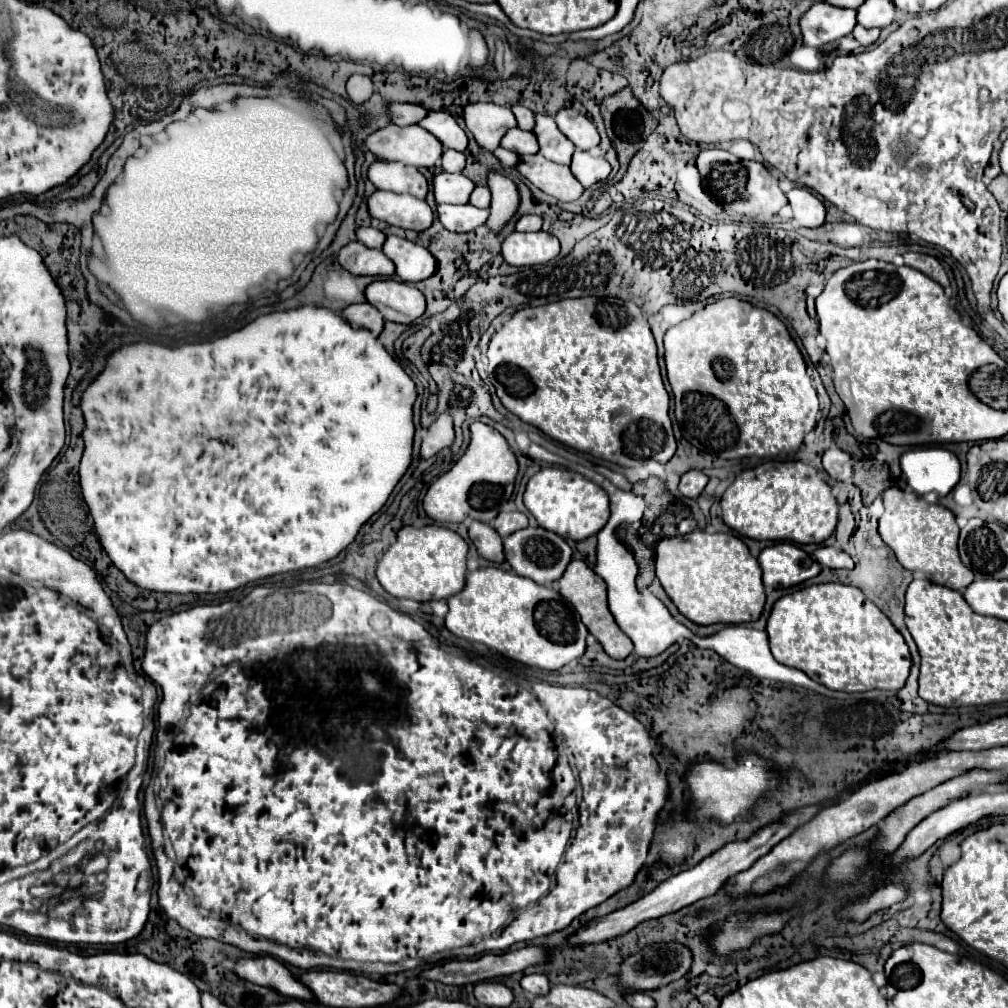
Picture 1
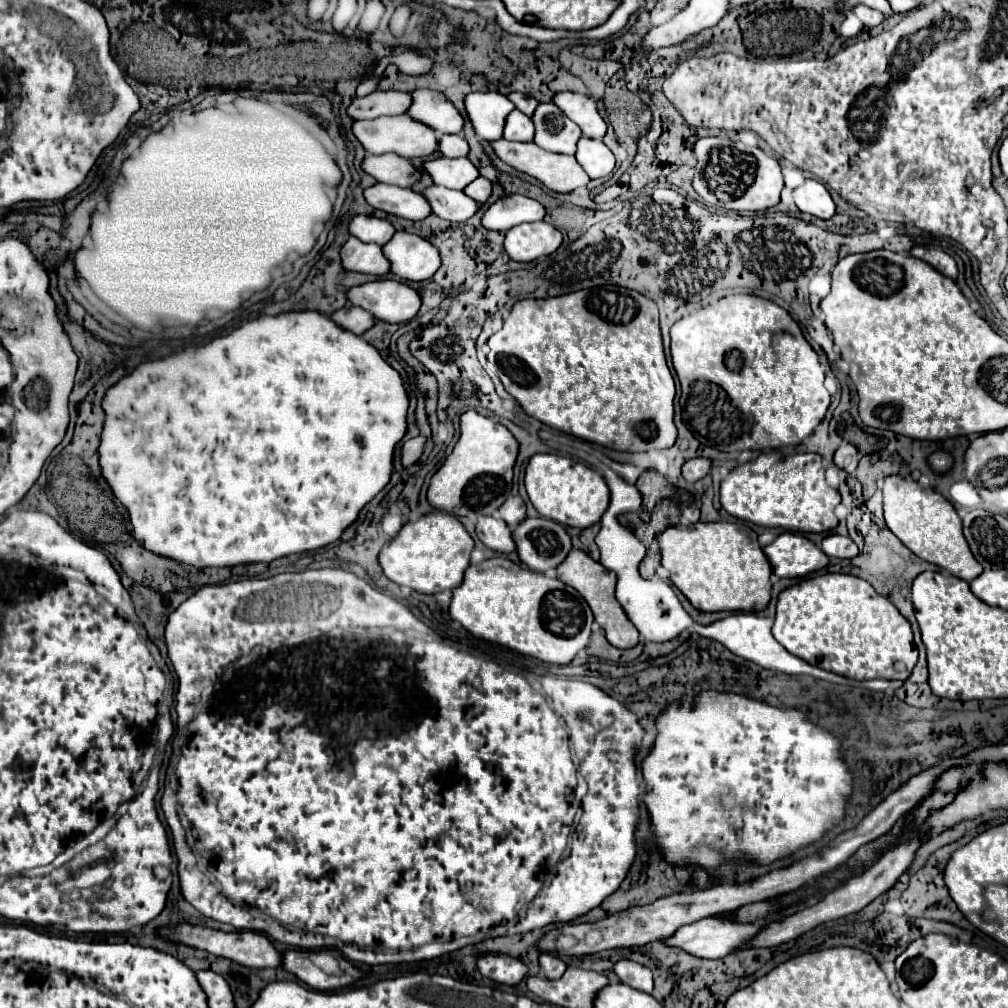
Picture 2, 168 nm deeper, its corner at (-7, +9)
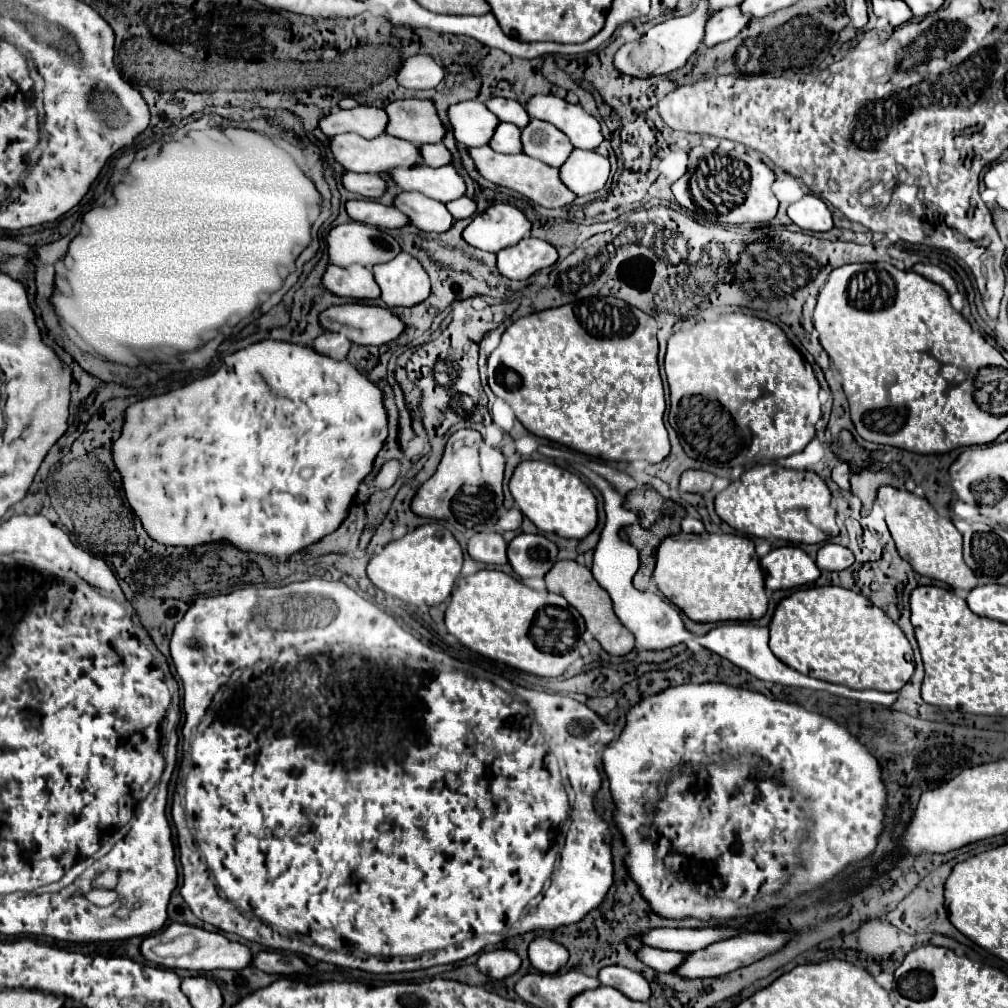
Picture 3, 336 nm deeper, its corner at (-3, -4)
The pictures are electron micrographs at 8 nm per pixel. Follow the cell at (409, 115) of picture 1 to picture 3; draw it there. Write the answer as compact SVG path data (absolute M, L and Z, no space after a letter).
M359 105L349 111L335 107L329 115L325 115L319 121L319 129L329 137L351 131L371 139L381 135L385 131L385 125L387 125L387 113L383 109L367 105Z

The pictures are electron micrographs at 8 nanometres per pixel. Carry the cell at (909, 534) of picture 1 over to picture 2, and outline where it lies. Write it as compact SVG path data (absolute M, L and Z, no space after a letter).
M899 474L887 476L883 484L883 508L887 528L921 560L937 564L967 582L983 572L963 538L961 518L957 516L953 504L939 492L923 488L913 478L903 478Z

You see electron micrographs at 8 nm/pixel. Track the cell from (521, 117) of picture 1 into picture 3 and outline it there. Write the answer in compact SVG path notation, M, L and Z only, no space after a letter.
M493 97L487 103L487 109L491 109L491 113L497 115L499 121L509 121L513 125L517 125L519 129L523 129L529 123L529 113L525 111L525 107L513 99L503 99L503 97Z

